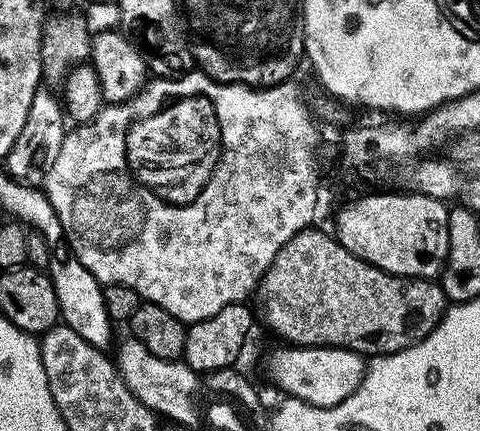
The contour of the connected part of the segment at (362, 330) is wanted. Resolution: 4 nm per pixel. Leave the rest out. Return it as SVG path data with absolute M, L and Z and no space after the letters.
M308 228L297 232L293 236L293 240L284 244L281 252L277 252L277 256L273 256L273 264L269 264L269 268L263 273L263 279L259 282L253 295L254 301L259 301L259 310L257 306L258 321L264 322L277 337L284 338L284 343L293 346L337 346L346 350L356 350L364 356L378 356L380 354L396 354L398 350L409 348L413 344L425 340L425 336L429 336L429 332L433 332L433 328L437 328L437 324L449 309L447 297L438 281L430 278L406 278L385 272L381 268L353 256L353 252L349 252L349 248L342 246L328 231L326 234L323 230L315 229Z

